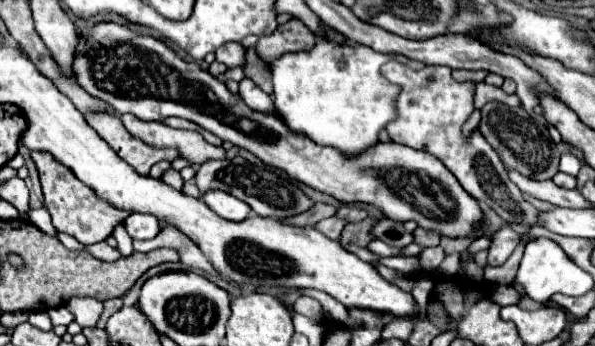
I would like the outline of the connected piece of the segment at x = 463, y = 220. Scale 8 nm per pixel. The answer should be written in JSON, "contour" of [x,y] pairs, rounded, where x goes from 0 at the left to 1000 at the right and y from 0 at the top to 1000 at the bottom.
{"contour":[[[163,64],[143,81],[133,92],[123,214],[136,254],[200,318],[200,329],[217,324],[237,347],[274,347],[281,335],[321,347],[371,405],[418,434],[449,480],[472,486],[489,514],[580,590],[630,590],[654,636],[697,636],[714,665],[734,665],[761,688],[798,671],[808,642],[812,618],[802,578],[724,445],[664,410],[634,410],[624,434],[583,457],[556,422],[536,422],[513,387],[482,376],[469,329],[422,318],[402,272],[382,260],[378,237],[334,197],[334,185],[311,179],[254,98],[227,92],[193,64]]]}

